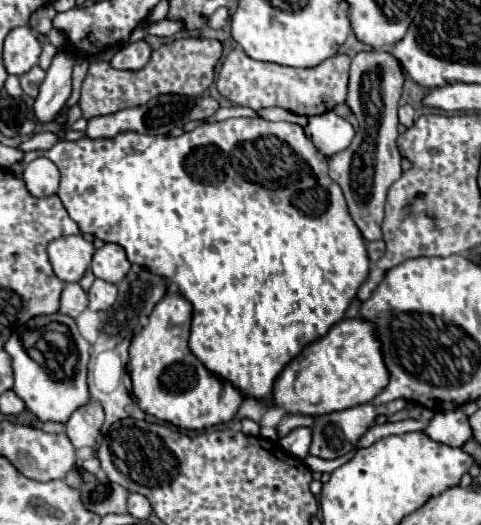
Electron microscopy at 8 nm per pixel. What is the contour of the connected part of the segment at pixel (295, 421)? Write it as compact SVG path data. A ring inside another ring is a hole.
M289 414L284 417L277 425L278 438L281 439L289 434L293 429L300 426L311 427L314 424L313 416L306 415L292 415Z

